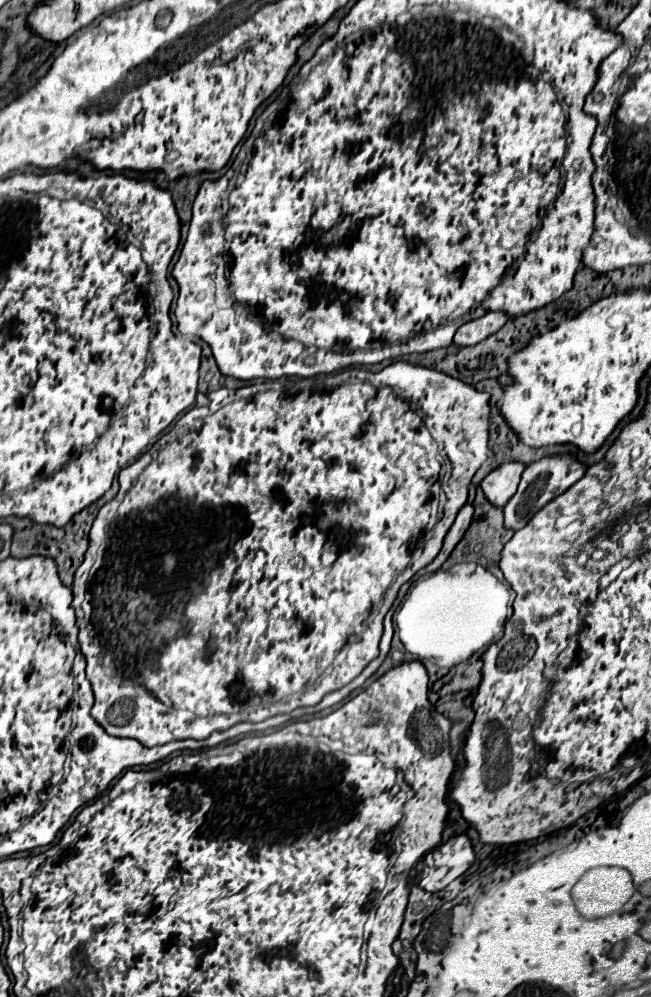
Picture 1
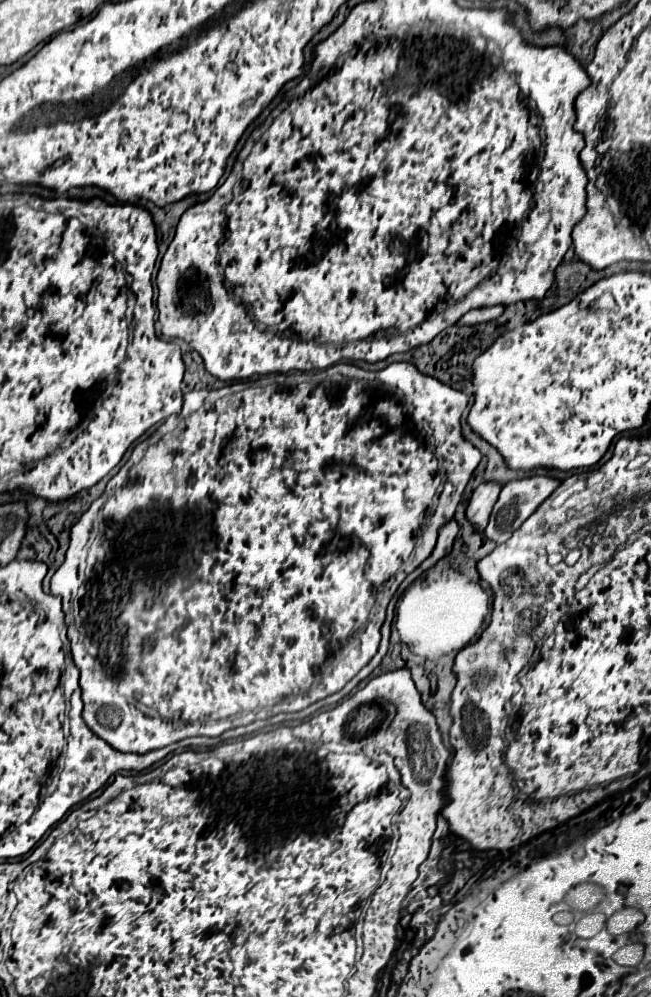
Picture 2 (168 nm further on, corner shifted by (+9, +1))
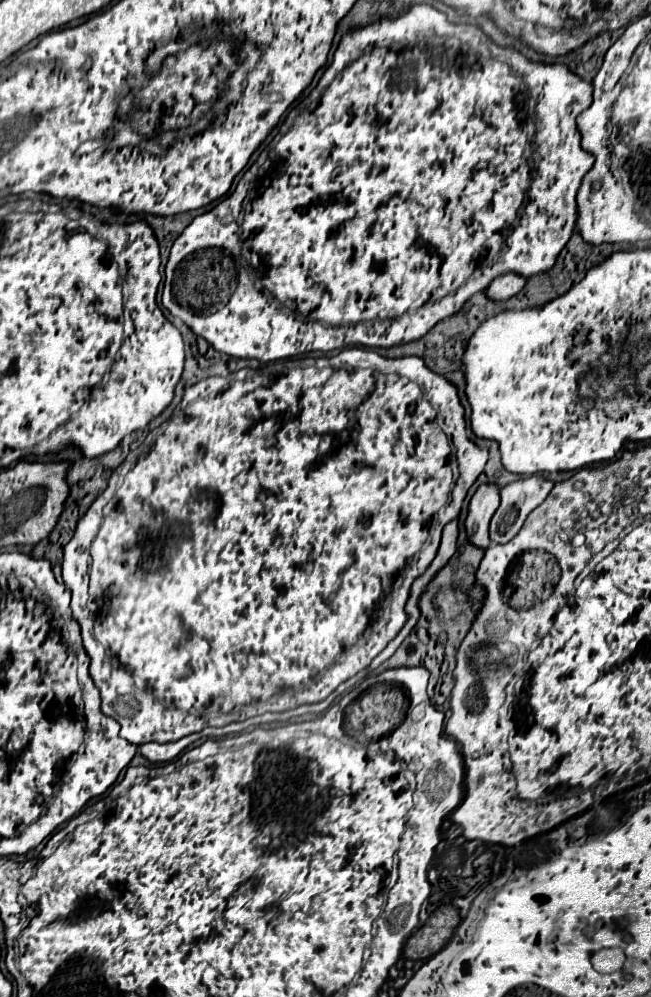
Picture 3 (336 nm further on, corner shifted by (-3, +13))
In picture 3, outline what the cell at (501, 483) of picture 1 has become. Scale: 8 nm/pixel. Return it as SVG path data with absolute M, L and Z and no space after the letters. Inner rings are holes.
M485 483L469 501L469 513L465 519L465 531L469 543L479 549L489 547L489 521L499 507L499 487Z

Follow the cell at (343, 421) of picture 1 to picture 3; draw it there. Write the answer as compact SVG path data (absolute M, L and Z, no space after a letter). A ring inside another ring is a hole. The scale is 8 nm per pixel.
M349 346L323 359L287 359L259 369L243 368L225 377L207 377L187 387L165 431L139 455L127 474L119 475L118 469L112 473L106 490L79 519L73 539L63 549L62 578L71 592L72 617L81 625L83 647L91 657L91 677L101 691L101 711L121 725L121 737L133 745L151 741L169 743L197 733L205 725L223 727L267 711L279 713L305 703L317 703L337 689L337 685L365 669L407 623L405 603L411 583L429 567L443 527L459 515L467 489L487 463L487 451L467 439L464 413L457 389L441 375L429 371L423 359L389 359L362 346ZM451 455L455 455L459 470L453 493ZM90 545L93 569L87 574Z

